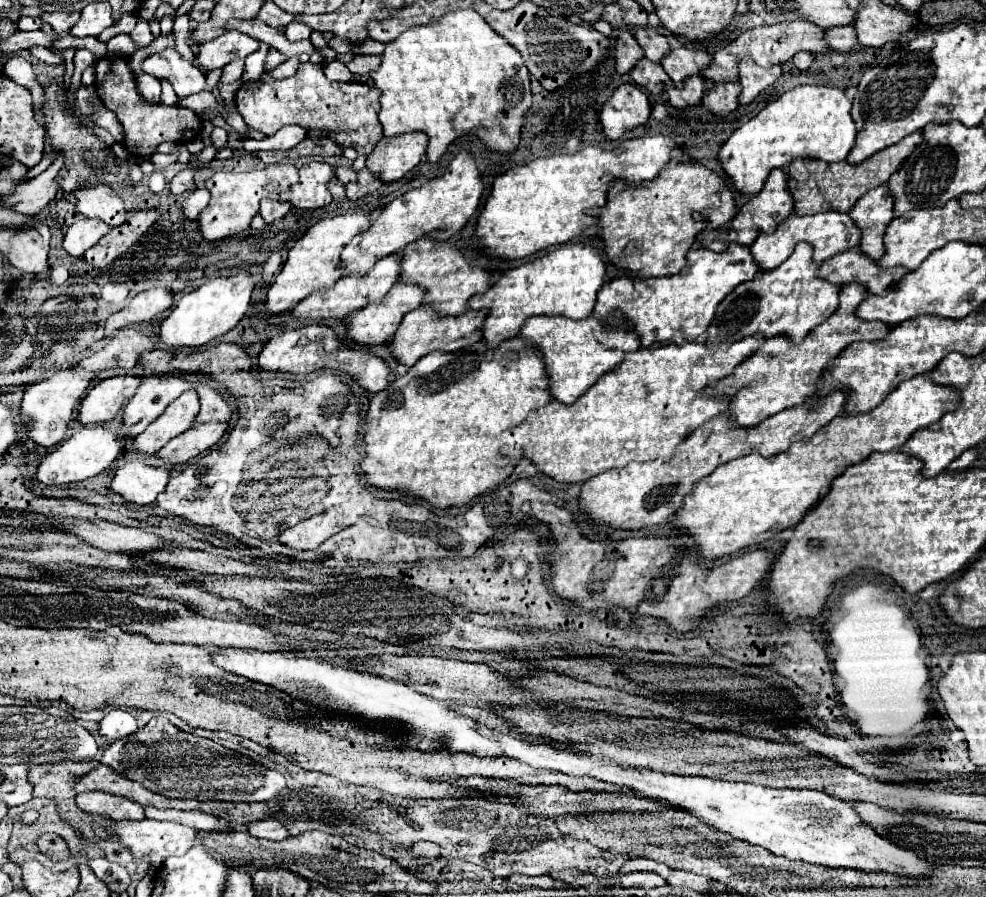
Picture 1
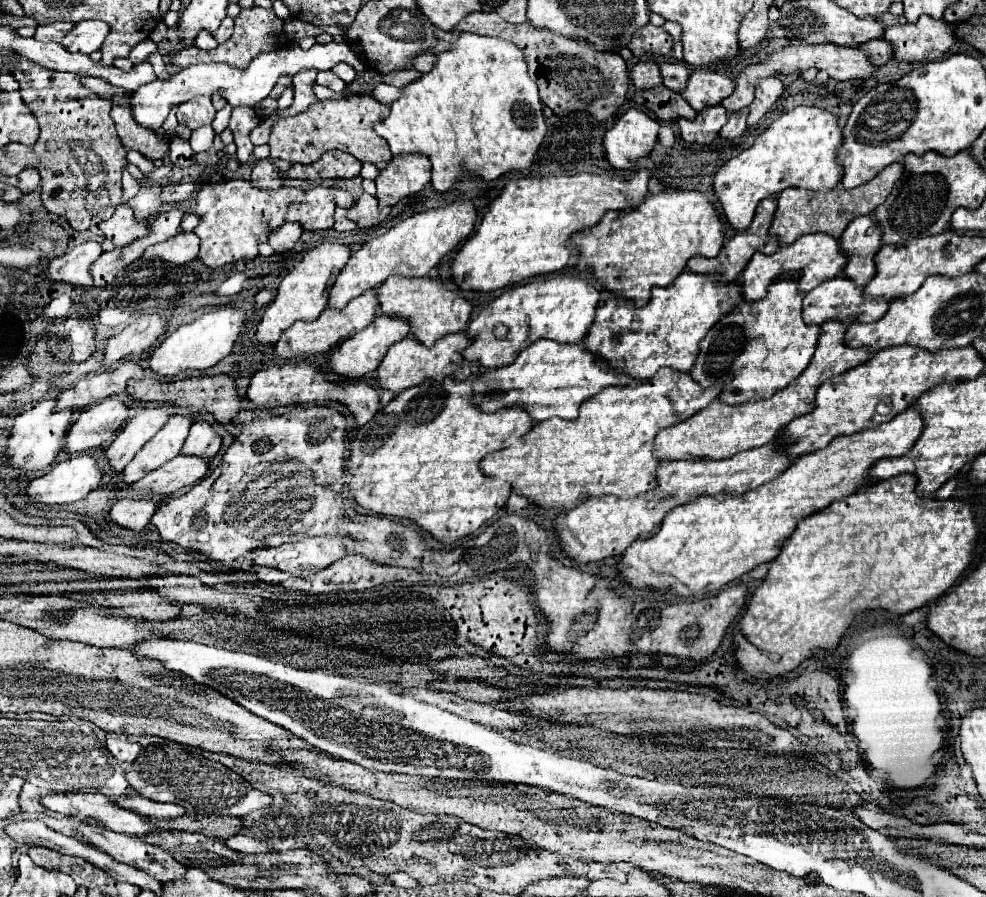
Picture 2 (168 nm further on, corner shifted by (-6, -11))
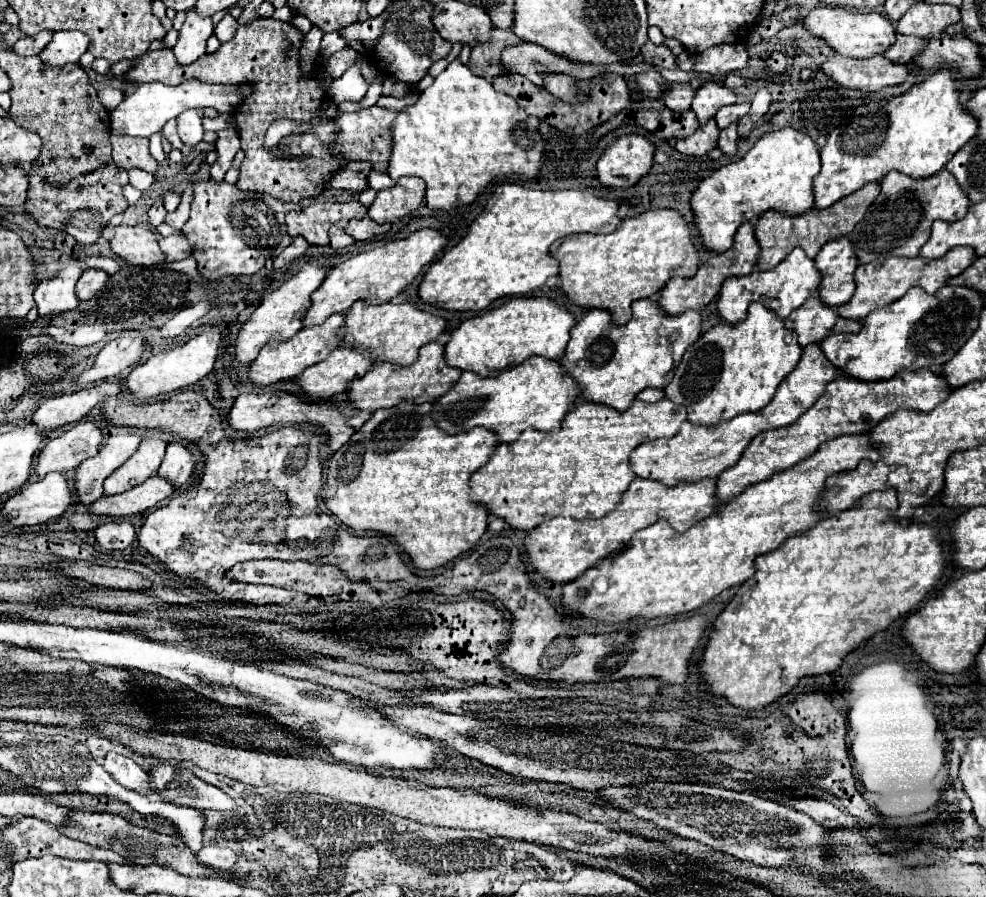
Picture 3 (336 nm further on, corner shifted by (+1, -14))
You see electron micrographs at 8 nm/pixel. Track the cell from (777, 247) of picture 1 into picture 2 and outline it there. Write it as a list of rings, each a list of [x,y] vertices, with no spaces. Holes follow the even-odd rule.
[[[829,233],[801,235],[795,243],[781,245],[781,249],[773,255],[763,255],[763,253],[753,255],[753,259],[749,261],[749,265],[745,267],[745,271],[741,273],[741,279],[739,279],[743,285],[743,299],[757,301],[757,299],[765,297],[767,287],[775,279],[781,279],[781,277],[797,277],[799,285],[801,285],[801,293],[807,293],[807,291],[815,289],[821,281],[825,281],[829,277],[837,277],[837,273],[843,273],[847,261],[849,261],[849,257],[847,257],[847,253],[841,251],[841,243],[837,237],[833,237]]]

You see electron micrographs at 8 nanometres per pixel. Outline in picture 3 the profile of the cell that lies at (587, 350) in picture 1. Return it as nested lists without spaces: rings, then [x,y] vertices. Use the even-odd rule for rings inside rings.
[[[532,356],[526,362],[512,366],[496,378],[480,378],[474,372],[462,372],[460,380],[434,402],[432,420],[446,434],[468,432],[476,426],[492,430],[498,436],[498,444],[512,444],[528,430],[558,432],[562,418],[574,408],[578,386],[556,360]]]

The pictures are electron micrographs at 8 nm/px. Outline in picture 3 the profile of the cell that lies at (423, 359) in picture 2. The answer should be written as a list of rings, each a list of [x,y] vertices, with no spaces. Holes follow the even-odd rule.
[[[430,342],[420,348],[418,360],[410,366],[394,368],[390,364],[374,364],[362,378],[352,380],[348,384],[348,402],[352,402],[354,408],[370,414],[382,408],[392,408],[400,400],[414,400],[418,404],[432,402],[444,396],[458,378],[460,378],[460,372],[456,368],[450,368],[444,360],[444,346]]]

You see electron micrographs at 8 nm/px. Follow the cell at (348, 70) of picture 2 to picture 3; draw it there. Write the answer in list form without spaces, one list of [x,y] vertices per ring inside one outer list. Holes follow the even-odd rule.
[[[344,48],[344,50],[336,52],[332,58],[328,58],[326,70],[332,78],[340,78],[342,72],[346,72],[356,62],[356,58],[358,58],[358,54],[352,48]]]

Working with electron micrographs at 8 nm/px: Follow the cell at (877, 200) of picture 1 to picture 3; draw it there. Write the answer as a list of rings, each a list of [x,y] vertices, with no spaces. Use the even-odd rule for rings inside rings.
[[[848,238],[834,240],[834,242],[826,244],[818,252],[814,262],[822,276],[820,288],[818,288],[820,302],[826,306],[846,304],[856,290],[854,270],[858,266],[858,262],[854,260],[852,244],[848,242]]]

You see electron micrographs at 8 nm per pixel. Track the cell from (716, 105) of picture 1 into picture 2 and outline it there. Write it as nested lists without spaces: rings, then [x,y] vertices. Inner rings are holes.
[[[741,109],[741,111],[733,111],[733,113],[729,113],[729,121],[723,125],[719,137],[721,137],[721,139],[735,139],[735,137],[743,135],[743,131],[747,129],[747,123],[745,123],[747,113],[749,113],[747,109]]]

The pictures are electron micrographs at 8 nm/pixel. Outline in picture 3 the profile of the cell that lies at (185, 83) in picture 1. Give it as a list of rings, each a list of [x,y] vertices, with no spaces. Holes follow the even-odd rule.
[[[200,110],[182,112],[182,116],[178,116],[176,120],[178,120],[178,136],[186,146],[194,146],[194,144],[202,142],[204,128],[202,128],[202,112]]]

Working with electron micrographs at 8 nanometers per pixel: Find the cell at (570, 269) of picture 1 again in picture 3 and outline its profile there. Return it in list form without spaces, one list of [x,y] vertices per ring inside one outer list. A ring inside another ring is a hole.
[[[512,298],[494,310],[484,310],[474,318],[464,320],[450,336],[444,348],[444,358],[458,370],[476,372],[478,376],[494,376],[498,370],[520,364],[530,356],[560,360],[570,340],[574,314],[554,304],[548,298]]]

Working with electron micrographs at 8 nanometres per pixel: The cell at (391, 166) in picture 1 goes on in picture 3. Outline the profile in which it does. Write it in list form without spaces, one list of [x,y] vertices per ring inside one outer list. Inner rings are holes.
[[[404,176],[394,184],[394,188],[378,192],[376,200],[368,210],[368,216],[378,224],[394,224],[402,220],[404,216],[420,208],[424,200],[424,188],[426,184],[422,178]]]

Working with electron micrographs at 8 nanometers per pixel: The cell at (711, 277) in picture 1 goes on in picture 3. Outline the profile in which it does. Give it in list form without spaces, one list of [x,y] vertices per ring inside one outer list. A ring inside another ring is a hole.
[[[650,298],[636,300],[632,304],[632,318],[626,326],[614,326],[610,322],[610,314],[606,310],[590,310],[570,330],[570,342],[568,342],[566,354],[560,362],[566,370],[566,374],[574,376],[574,382],[580,390],[578,402],[604,404],[618,412],[624,412],[630,408],[630,402],[636,398],[638,392],[642,392],[646,388],[666,388],[666,384],[670,382],[668,372],[678,364],[678,360],[682,360],[686,348],[698,340],[700,324],[702,324],[700,312],[690,310],[680,316],[668,316],[668,314],[662,314],[658,304]]]

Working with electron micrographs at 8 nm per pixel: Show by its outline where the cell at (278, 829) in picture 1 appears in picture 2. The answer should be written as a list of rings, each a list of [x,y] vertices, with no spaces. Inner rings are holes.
[[[233,835],[231,839],[225,841],[225,845],[229,845],[229,849],[241,851],[241,853],[269,853],[269,851],[273,851],[269,847],[269,843],[255,839],[255,837],[247,837],[247,835]]]

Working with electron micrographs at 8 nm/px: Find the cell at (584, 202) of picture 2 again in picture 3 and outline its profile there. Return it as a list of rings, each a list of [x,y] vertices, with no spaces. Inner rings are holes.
[[[500,184],[496,192],[490,196],[482,214],[472,222],[466,238],[462,238],[454,248],[446,250],[444,256],[434,262],[428,272],[424,274],[418,296],[438,308],[450,312],[468,312],[468,310],[484,310],[494,300],[504,296],[520,296],[538,290],[544,282],[558,274],[558,262],[548,254],[548,248],[554,240],[572,236],[572,234],[608,234],[618,228],[622,218],[616,216],[618,202],[594,198],[584,190],[556,190],[556,192],[542,192],[530,190],[518,184]]]

